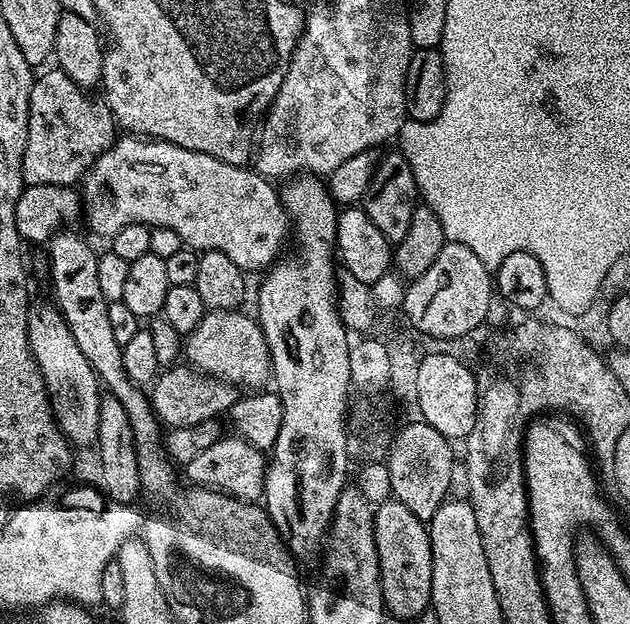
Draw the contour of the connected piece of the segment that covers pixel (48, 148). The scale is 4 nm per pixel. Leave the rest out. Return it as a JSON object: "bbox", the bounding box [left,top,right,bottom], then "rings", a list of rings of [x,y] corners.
{"bbox":[22,67,118,186],"rings":[[[60,67],[48,70],[32,82],[22,174],[25,185],[72,186],[83,181],[88,167],[118,139],[118,125],[103,99],[95,100]]]}

